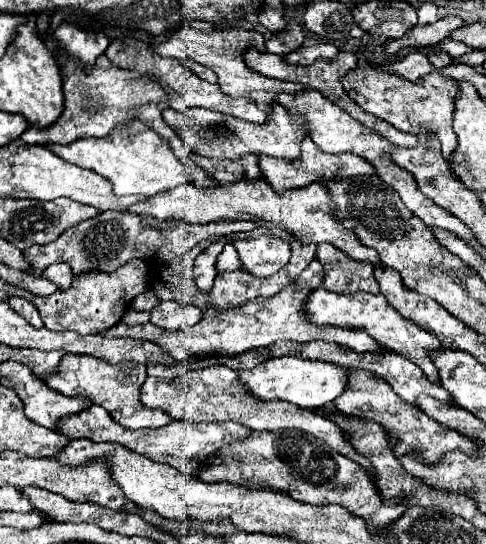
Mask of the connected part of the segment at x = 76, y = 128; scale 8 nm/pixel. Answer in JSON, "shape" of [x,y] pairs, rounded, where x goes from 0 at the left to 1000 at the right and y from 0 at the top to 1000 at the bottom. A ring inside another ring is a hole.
{"shape":[[[214,99],[193,114],[193,125],[185,125],[185,132],[177,132],[177,125],[160,125],[152,110],[136,110],[136,118],[123,118],[123,136],[128,136],[132,184],[136,184],[132,210],[119,217],[119,228],[103,228],[103,235],[58,235],[41,254],[62,268],[99,265],[99,261],[144,265],[169,250],[214,254],[226,246],[226,239],[239,228],[276,221],[276,213],[267,210],[272,199],[305,188],[321,188],[329,199],[346,195],[337,191],[342,188],[337,165],[329,162],[325,151],[300,140],[284,140],[284,132],[239,125],[235,118],[226,118],[226,110]]]}

